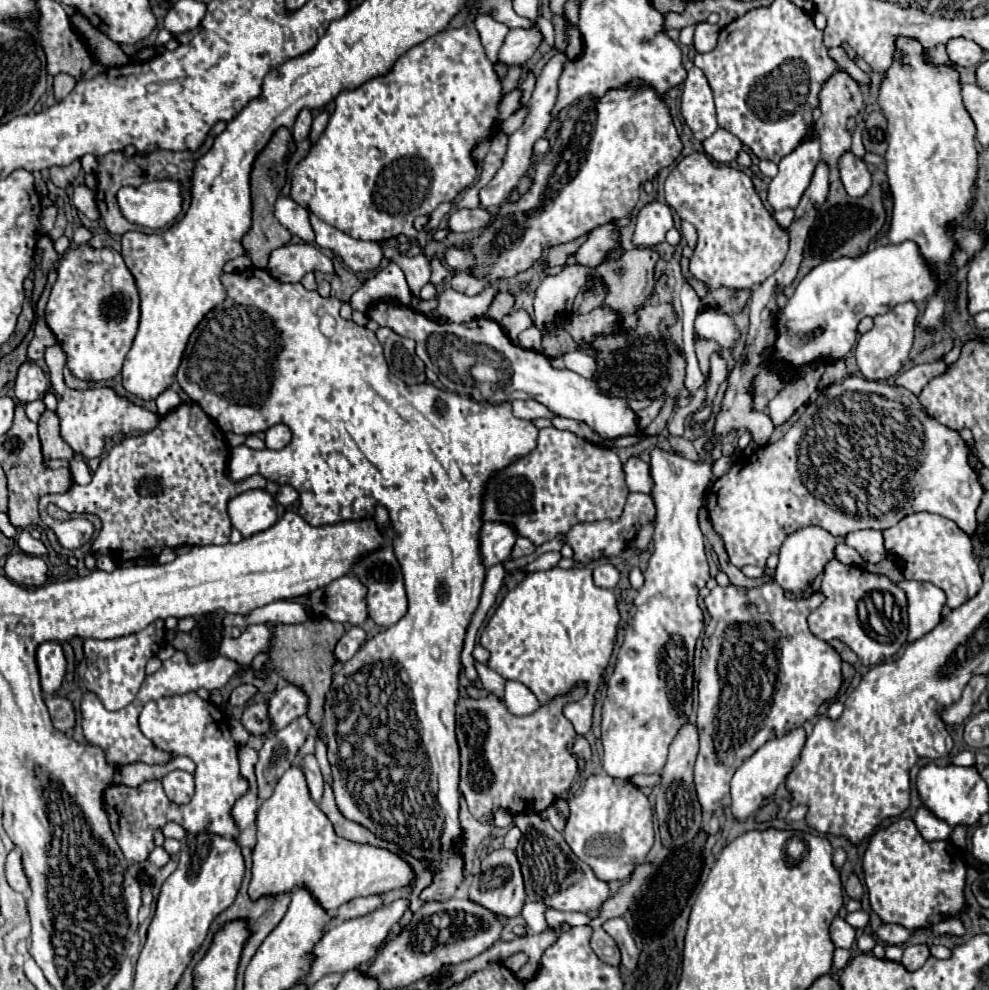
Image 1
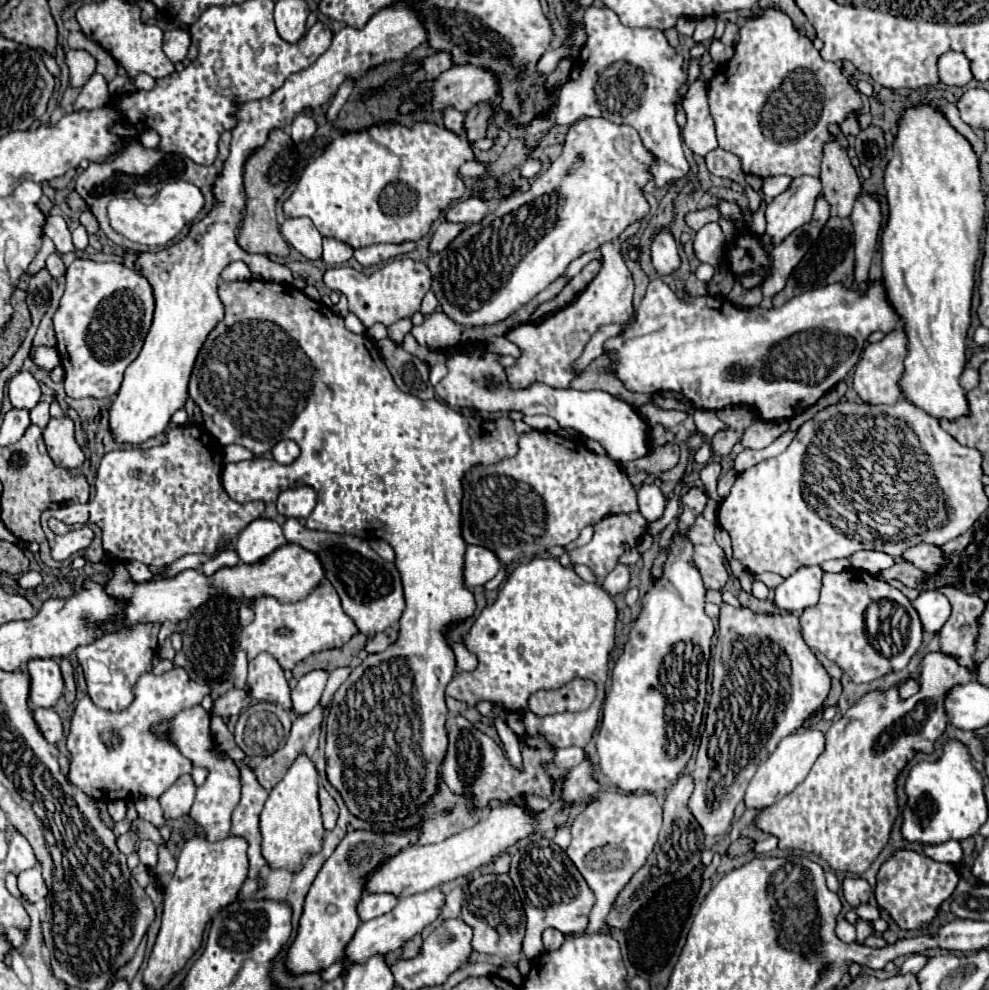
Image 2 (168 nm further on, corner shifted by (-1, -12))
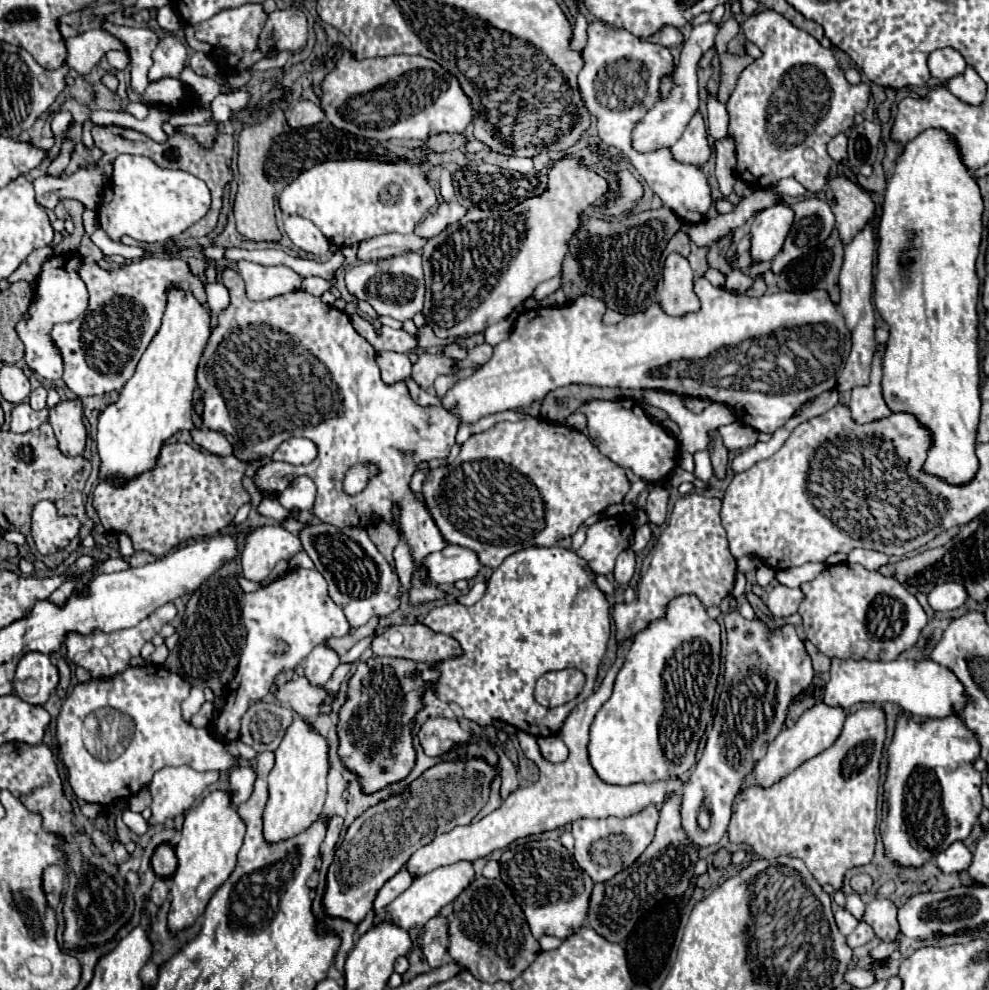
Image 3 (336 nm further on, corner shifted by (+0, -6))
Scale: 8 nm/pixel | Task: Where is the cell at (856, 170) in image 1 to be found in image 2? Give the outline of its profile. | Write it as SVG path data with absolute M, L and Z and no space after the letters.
M862 193L854 203L850 221L854 225L854 239L856 239L856 245L854 245L856 247L856 279L854 283L864 289L866 279L868 279L870 259L876 251L878 233L882 227L882 215L880 215L878 201L870 197L868 193Z

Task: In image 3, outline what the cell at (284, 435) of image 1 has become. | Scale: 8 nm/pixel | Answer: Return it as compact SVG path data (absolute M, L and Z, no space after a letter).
M291 437L281 443L281 447L273 453L273 461L285 461L291 465L307 465L315 459L317 447L311 439L305 437Z

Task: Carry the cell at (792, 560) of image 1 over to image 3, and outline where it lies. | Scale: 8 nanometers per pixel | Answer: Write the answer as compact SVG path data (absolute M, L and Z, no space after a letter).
M775 585L765 605L773 617L789 617L797 613L801 599L803 599L801 589L789 589L785 585Z

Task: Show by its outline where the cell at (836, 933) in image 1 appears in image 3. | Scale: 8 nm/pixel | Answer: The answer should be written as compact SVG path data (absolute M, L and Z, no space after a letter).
M837 909L835 911L835 921L837 921L837 927L843 935L849 935L855 927L857 927L857 919L847 911L847 909Z

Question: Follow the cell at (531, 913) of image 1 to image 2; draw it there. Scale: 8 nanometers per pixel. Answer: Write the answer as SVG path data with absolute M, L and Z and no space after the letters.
M544 929L544 933L542 933L542 943L544 943L546 951L558 949L558 947L562 945L562 941L564 941L564 935L562 935L560 931L556 931L556 929Z

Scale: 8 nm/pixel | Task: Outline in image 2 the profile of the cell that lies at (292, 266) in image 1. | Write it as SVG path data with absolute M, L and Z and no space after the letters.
M398 259L378 269L370 277L350 267L332 267L324 271L324 283L328 289L346 295L350 311L362 321L366 329L370 329L376 323L384 323L386 327L390 327L402 317L412 317L420 309L422 297L432 287L432 275L428 273L428 267L424 263L412 259Z

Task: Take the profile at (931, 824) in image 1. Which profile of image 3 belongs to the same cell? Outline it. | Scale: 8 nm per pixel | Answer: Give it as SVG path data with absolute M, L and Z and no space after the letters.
M955 841L937 855L937 865L943 873L961 873L971 865L971 851L961 841Z

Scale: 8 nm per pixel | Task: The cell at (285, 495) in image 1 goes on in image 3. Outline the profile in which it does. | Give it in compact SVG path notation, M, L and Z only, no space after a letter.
M301 475L293 479L277 499L285 509L311 509L315 493L317 493L315 483L307 475Z

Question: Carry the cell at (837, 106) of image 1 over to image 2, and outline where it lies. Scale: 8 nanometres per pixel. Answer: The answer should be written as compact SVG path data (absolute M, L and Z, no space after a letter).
M838 139L828 141L824 145L820 181L822 195L830 203L832 215L850 217L852 205L856 197L862 193L862 185L856 175L856 169L850 163L848 151L840 145Z

